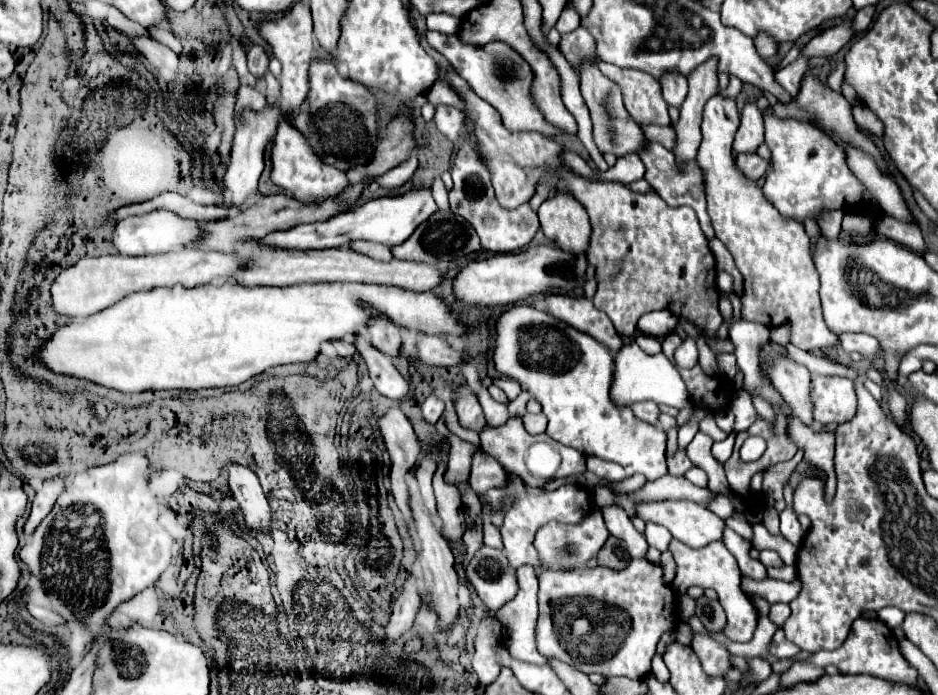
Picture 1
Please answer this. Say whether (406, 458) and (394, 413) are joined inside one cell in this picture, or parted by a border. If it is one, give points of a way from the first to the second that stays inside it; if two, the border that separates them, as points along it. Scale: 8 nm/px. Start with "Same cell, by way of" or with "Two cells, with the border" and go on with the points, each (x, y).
Same cell, by way of (408, 458)

